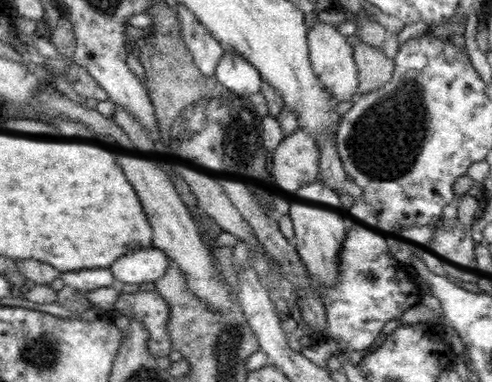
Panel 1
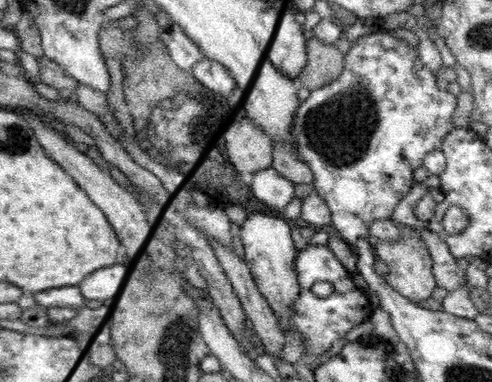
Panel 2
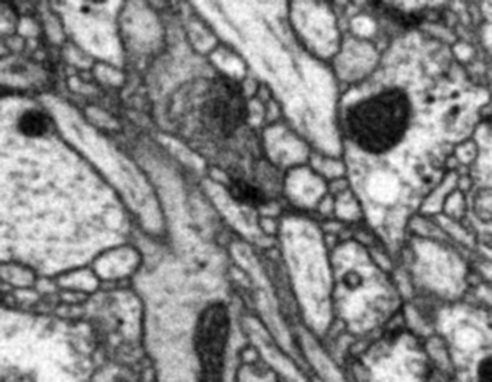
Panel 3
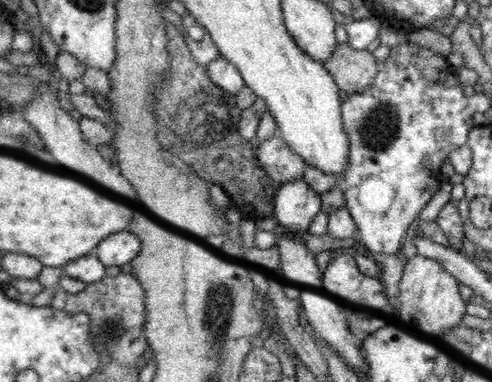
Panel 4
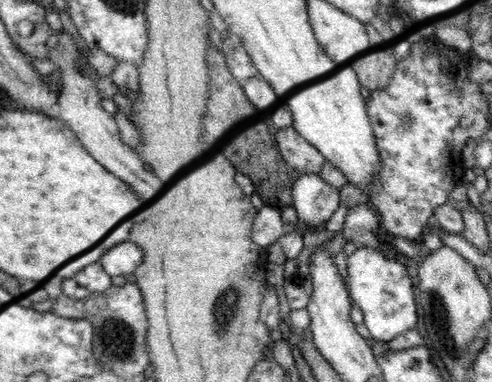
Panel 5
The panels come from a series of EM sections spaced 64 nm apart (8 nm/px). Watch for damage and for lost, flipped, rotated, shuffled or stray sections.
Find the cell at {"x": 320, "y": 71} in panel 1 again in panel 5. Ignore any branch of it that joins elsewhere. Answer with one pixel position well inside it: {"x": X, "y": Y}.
{"x": 345, "y": 39}

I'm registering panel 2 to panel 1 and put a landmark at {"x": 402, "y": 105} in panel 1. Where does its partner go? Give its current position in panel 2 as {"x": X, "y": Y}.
{"x": 354, "y": 94}

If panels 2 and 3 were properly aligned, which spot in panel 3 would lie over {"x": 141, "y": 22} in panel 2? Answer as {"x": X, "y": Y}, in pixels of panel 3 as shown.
{"x": 157, "y": 4}

